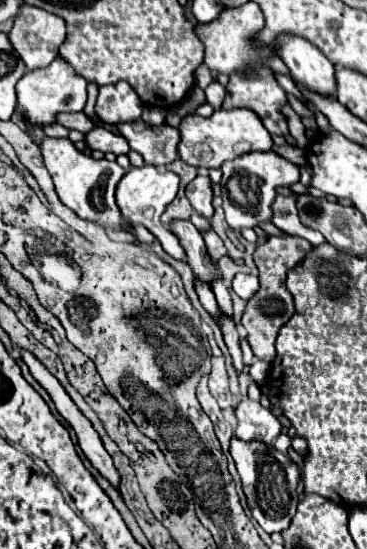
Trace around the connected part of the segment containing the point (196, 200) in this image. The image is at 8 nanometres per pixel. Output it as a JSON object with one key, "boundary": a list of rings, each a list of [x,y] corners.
{"boundary":[[[197,176],[189,186],[187,186],[187,198],[191,206],[205,218],[213,216],[213,190],[211,190],[211,178],[209,176]]]}

